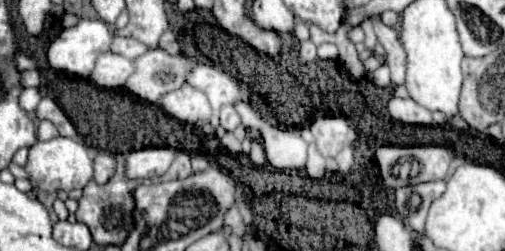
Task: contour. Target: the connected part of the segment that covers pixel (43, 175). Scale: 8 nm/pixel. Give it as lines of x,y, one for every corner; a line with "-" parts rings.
54,137
50,141
38,141
30,147
26,171
30,175
30,183
34,185
34,189
38,187
40,191
48,191
48,193
54,193
58,189
72,191
72,189
82,189
92,179
94,161
88,149
76,139

